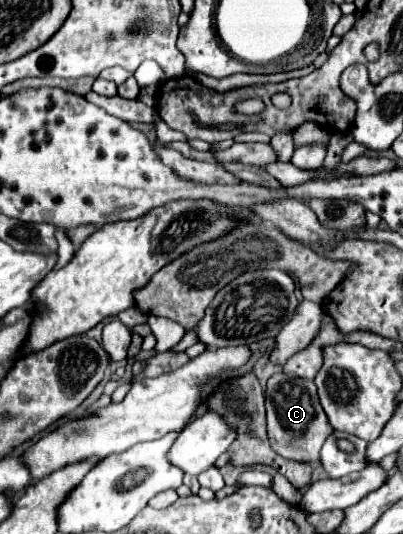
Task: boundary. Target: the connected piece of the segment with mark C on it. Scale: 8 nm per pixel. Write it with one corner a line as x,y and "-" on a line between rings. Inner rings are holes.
274,373
266,383
266,419
272,449
294,461
318,463
318,451
326,437
334,431
320,407
314,381
290,377
286,373

